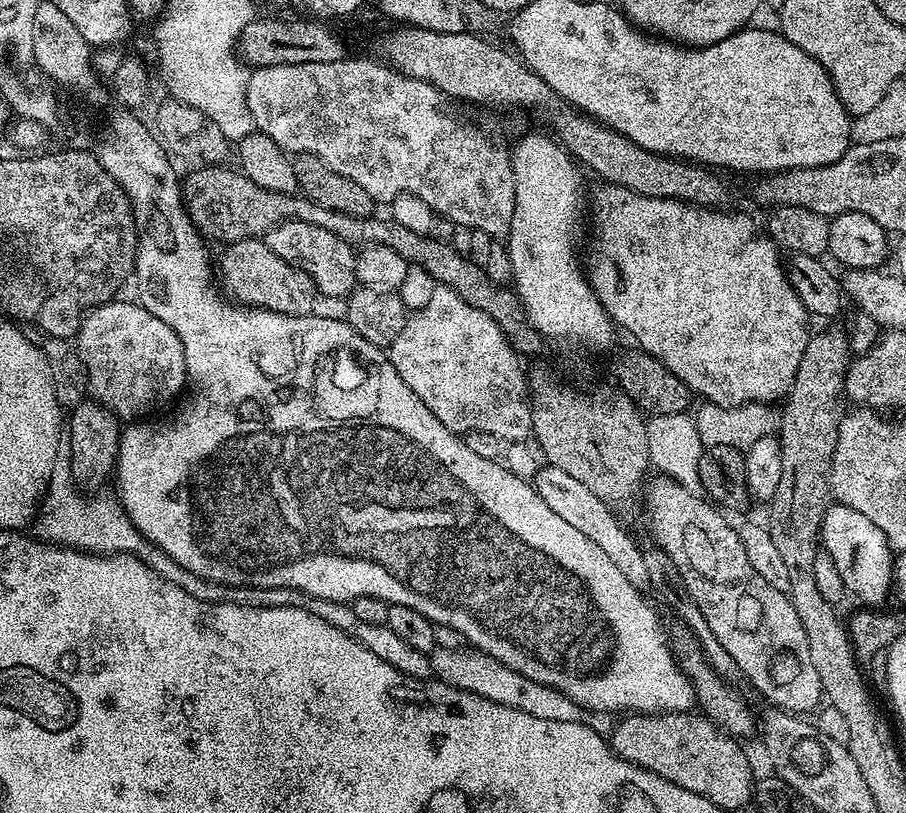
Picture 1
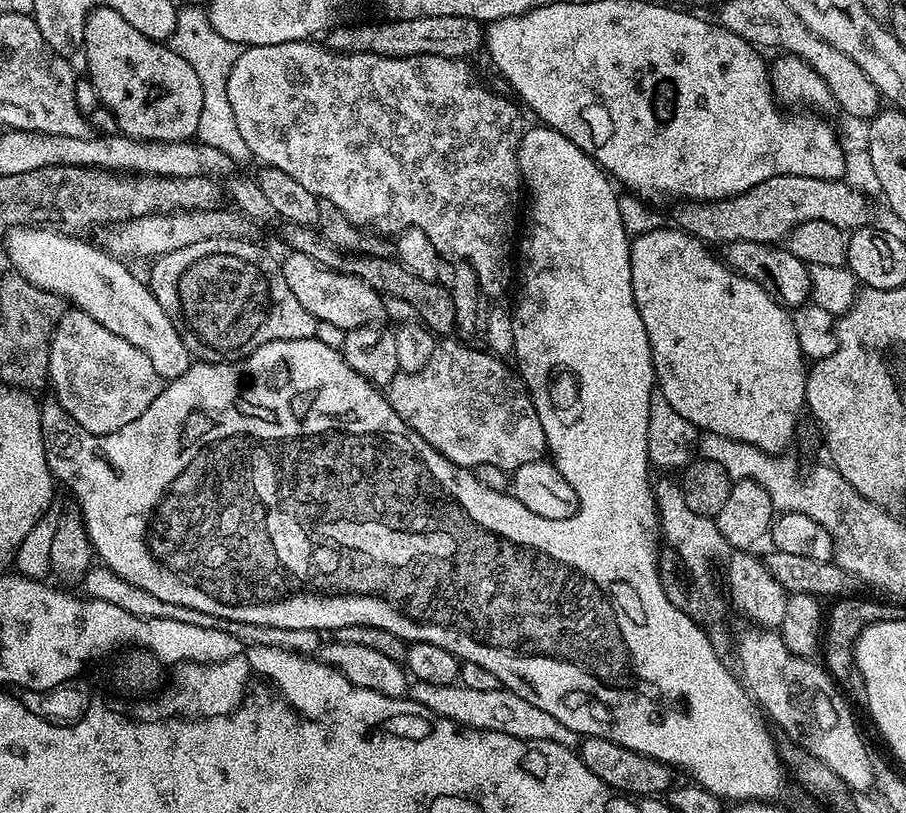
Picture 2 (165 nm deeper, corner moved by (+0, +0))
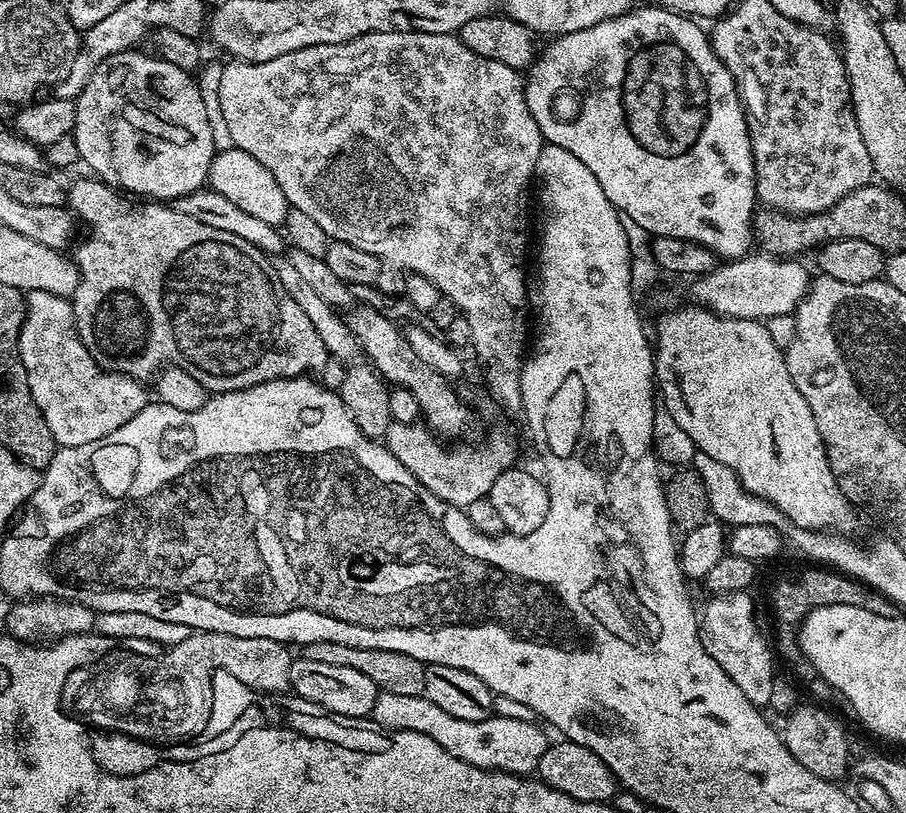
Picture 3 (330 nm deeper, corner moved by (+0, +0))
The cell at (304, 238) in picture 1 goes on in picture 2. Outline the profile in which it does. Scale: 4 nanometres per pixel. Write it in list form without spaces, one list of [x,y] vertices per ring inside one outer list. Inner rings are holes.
[[[289,251],[288,257],[282,260],[282,271],[290,294],[310,310],[310,314],[320,322],[328,322],[342,329],[357,328],[363,324],[375,324],[385,319],[384,296],[376,292],[362,278],[334,270],[314,262],[310,254]]]

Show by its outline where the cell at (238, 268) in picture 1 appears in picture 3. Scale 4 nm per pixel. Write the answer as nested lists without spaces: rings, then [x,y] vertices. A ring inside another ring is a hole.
[[[99,178],[87,179],[78,181],[72,189],[69,187],[66,192],[67,207],[79,219],[81,216],[88,223],[89,230],[92,231],[88,240],[82,241],[74,253],[76,268],[80,272],[80,281],[76,292],[70,299],[72,301],[72,317],[76,323],[78,334],[82,338],[86,350],[90,350],[92,356],[99,358],[98,363],[101,368],[109,372],[120,372],[123,376],[132,376],[141,382],[148,382],[157,375],[158,370],[168,365],[181,368],[187,374],[193,375],[209,393],[215,394],[242,390],[271,380],[285,380],[287,376],[304,376],[311,373],[308,372],[311,368],[320,370],[324,367],[324,363],[330,357],[329,352],[324,348],[317,331],[314,330],[313,323],[309,318],[306,318],[301,307],[294,302],[293,298],[290,298],[290,294],[282,286],[282,282],[279,281],[280,275],[276,272],[273,261],[262,249],[256,248],[250,242],[243,241],[235,234],[214,229],[211,226],[206,226],[203,222],[198,222],[195,218],[178,213],[175,207],[169,206],[167,203],[137,202],[135,199],[121,194],[112,185],[104,183]]]

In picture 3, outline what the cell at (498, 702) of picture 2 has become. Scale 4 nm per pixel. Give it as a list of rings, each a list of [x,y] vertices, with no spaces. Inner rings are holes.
[[[381,691],[374,702],[371,719],[379,727],[389,730],[407,730],[434,738],[450,754],[457,756],[475,768],[489,772],[511,772],[516,776],[528,776],[536,772],[536,763],[546,754],[550,737],[543,732],[539,723],[518,718],[502,718],[490,715],[484,721],[463,721],[448,714],[441,707],[430,702],[425,695],[392,694]]]

